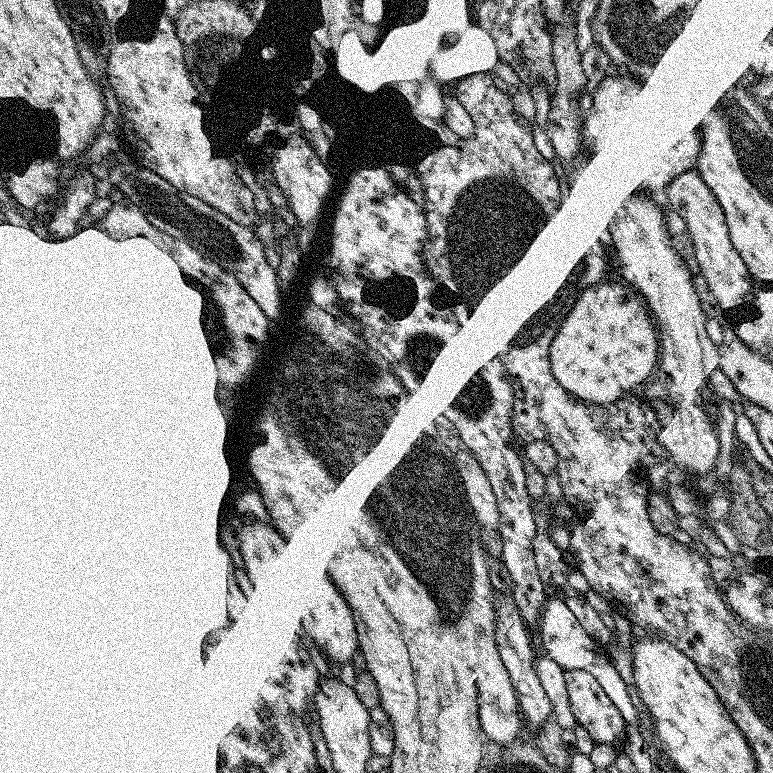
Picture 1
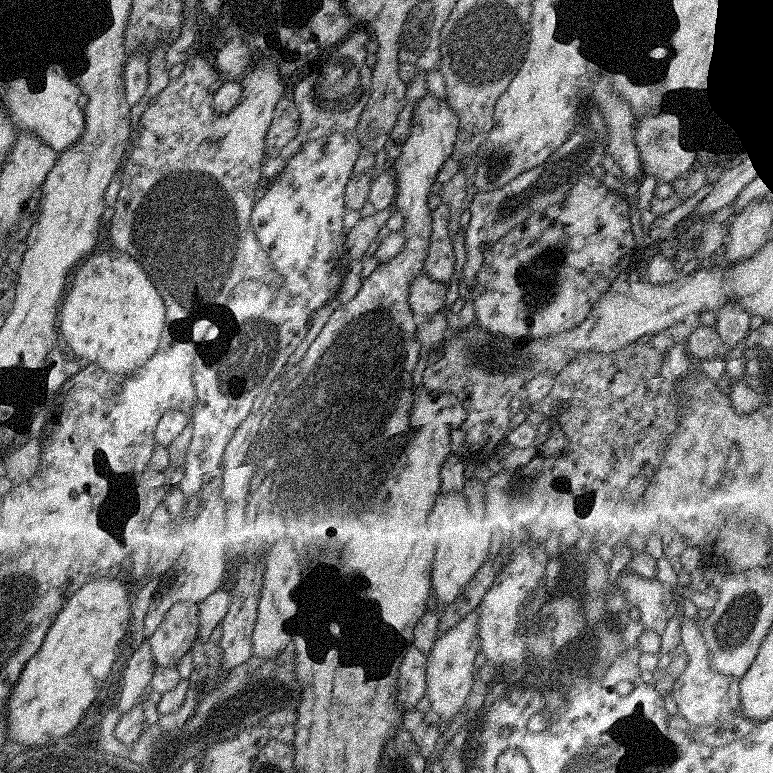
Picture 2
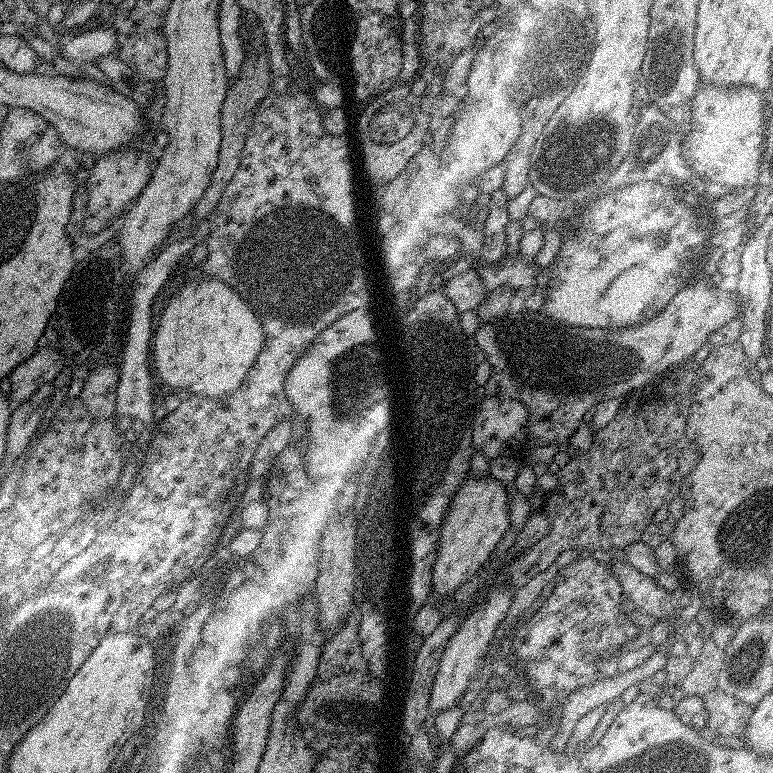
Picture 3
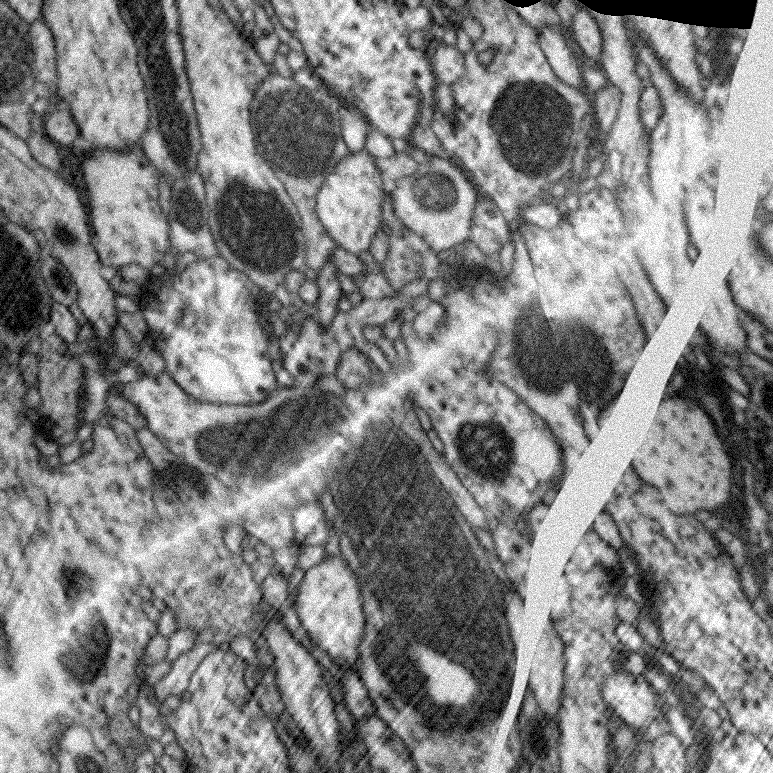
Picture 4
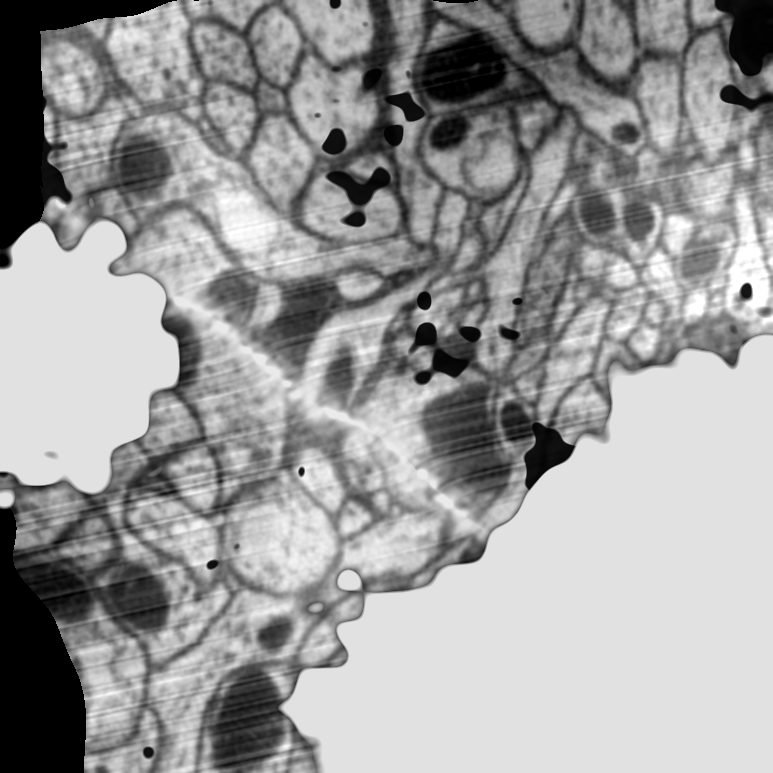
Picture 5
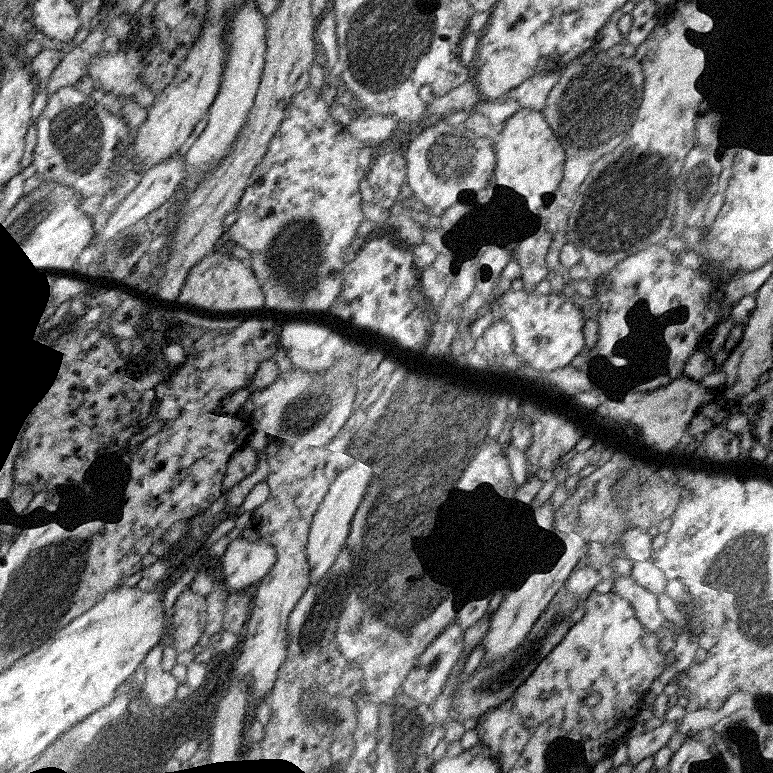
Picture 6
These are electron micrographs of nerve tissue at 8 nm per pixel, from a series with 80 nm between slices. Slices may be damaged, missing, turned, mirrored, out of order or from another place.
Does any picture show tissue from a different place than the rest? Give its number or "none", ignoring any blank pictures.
5

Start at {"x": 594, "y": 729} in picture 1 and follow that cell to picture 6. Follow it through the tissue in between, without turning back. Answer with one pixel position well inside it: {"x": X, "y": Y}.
{"x": 190, "y": 611}

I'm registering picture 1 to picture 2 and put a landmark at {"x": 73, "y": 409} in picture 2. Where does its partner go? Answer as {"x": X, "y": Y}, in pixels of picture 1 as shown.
{"x": 644, "y": 432}

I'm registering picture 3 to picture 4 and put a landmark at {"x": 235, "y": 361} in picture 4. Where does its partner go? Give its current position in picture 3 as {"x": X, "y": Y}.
{"x": 600, "y": 280}

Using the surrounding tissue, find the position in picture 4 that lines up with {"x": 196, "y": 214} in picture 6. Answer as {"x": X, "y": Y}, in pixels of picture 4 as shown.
{"x": 711, "y": 357}

